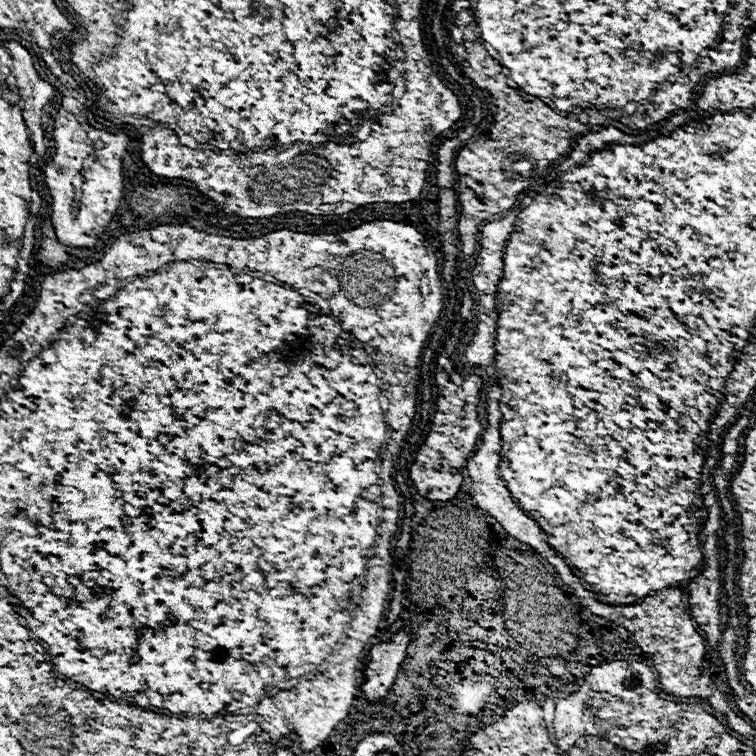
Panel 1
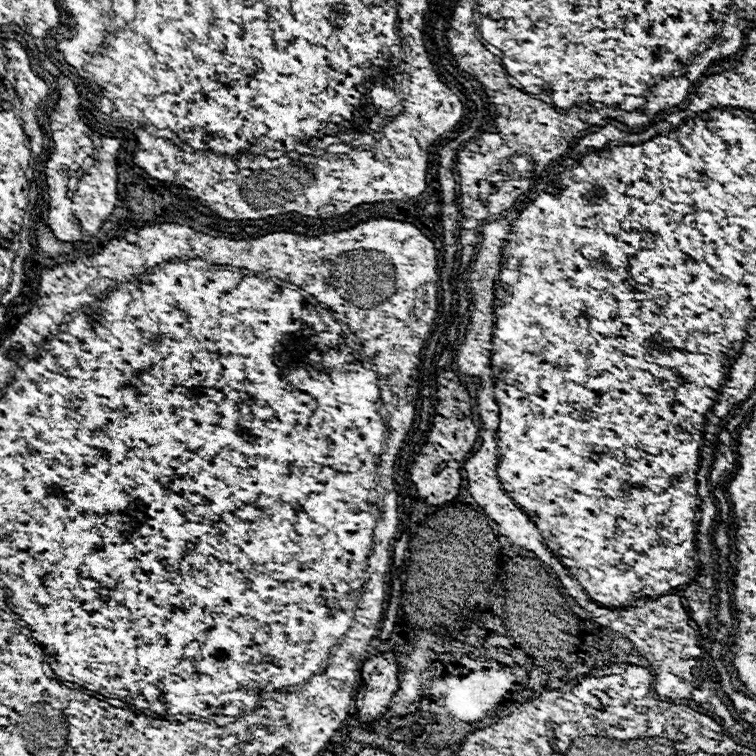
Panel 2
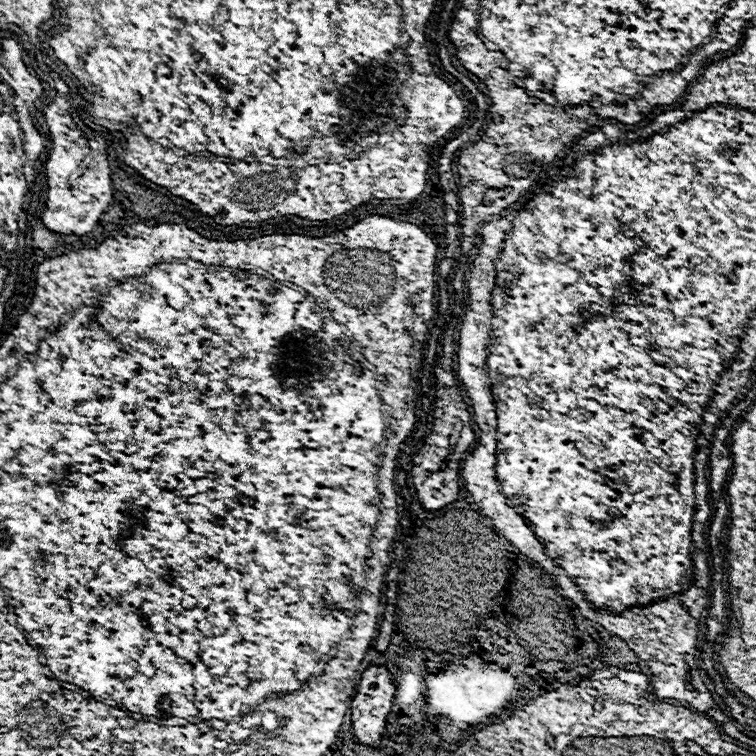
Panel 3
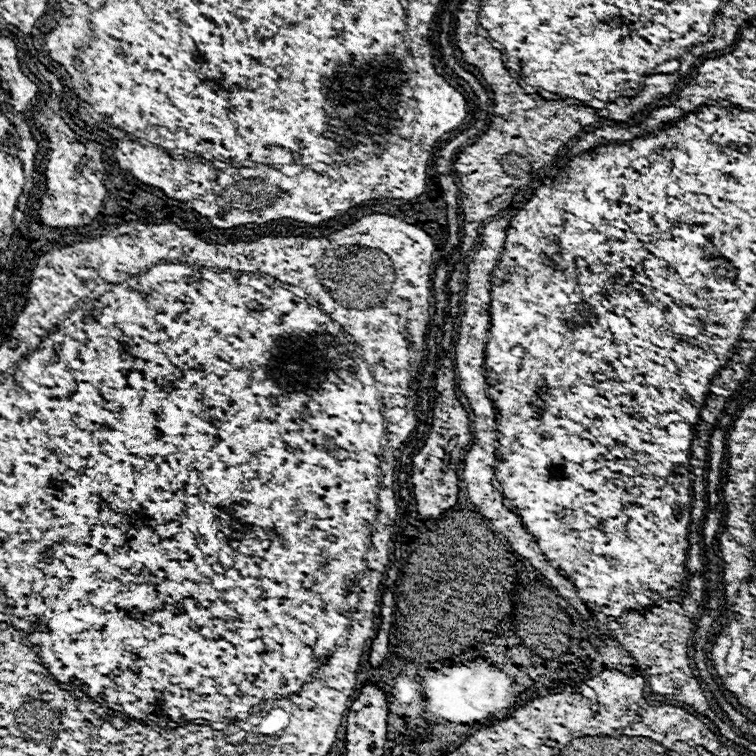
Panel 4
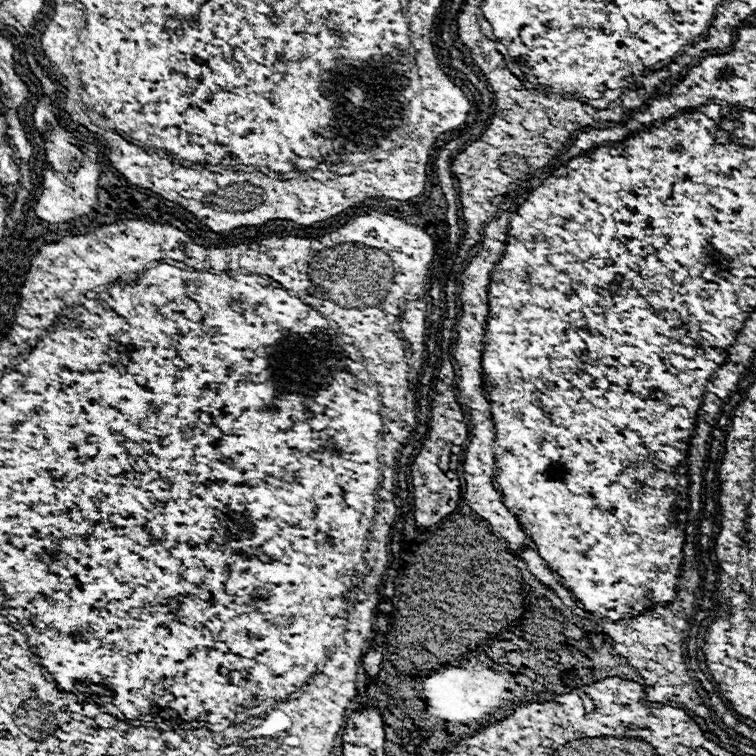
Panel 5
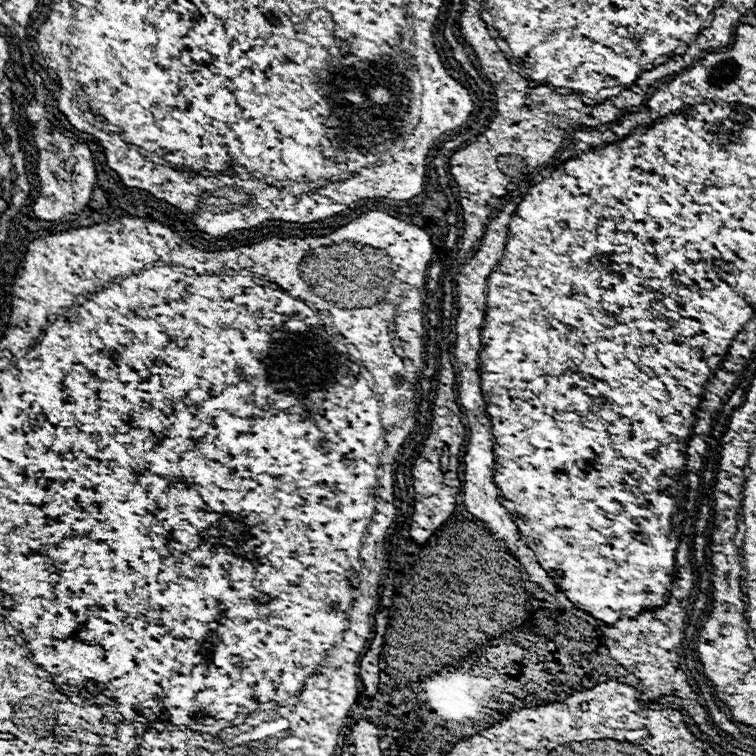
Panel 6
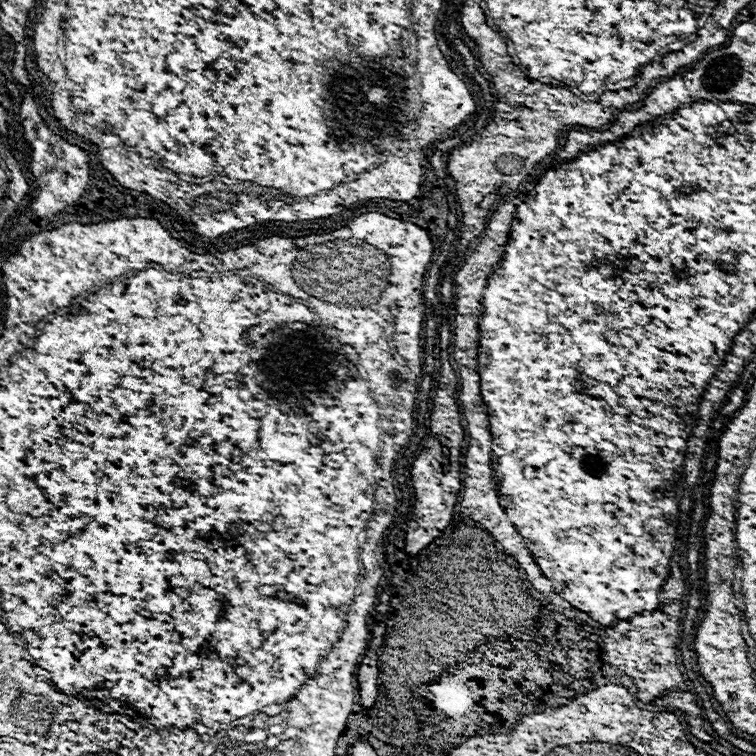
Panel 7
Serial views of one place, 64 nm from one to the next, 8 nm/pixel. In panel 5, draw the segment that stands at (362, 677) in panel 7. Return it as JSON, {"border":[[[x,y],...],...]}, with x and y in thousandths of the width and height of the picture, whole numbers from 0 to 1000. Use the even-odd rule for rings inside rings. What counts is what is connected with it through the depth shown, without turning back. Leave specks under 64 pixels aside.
{"border":[[[492,854],[489,857],[489,862],[481,868],[481,889],[489,894],[489,897],[497,897],[497,892],[503,889],[503,870],[505,870],[505,865],[503,865],[503,860],[495,860],[497,854]]]}

